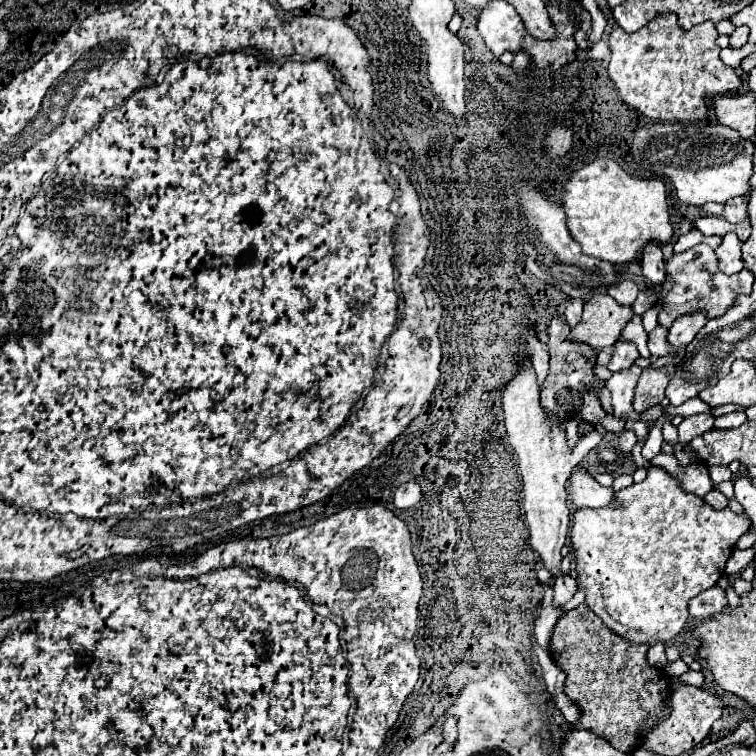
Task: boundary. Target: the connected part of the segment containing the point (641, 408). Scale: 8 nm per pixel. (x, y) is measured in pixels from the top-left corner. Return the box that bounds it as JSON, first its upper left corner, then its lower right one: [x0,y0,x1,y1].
[633,366,675,412]

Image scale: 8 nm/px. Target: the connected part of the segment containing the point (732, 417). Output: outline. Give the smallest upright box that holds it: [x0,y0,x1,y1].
[715,412,747,428]

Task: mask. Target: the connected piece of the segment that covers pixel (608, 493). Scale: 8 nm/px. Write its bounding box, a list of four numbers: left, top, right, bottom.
[567,466,613,508]

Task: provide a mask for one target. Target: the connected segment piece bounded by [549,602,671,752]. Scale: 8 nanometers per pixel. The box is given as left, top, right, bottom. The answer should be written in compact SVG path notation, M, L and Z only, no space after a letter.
M585 602L579 604L577 608L565 612L557 620L557 624L551 632L549 648L551 648L553 662L567 674L563 692L577 704L577 708L581 712L581 718L577 724L581 728L595 730L595 734L605 738L611 746L615 746L615 750L633 752L639 746L643 734L649 728L653 728L657 722L661 722L669 716L667 698L671 694L671 676L665 674L663 668L655 668L645 660L649 646L645 646L645 644L633 646L633 642L625 642L619 634L613 634L601 622L601 618L597 618L597 614L593 614L593 610L589 610L589 606L585 606Z

